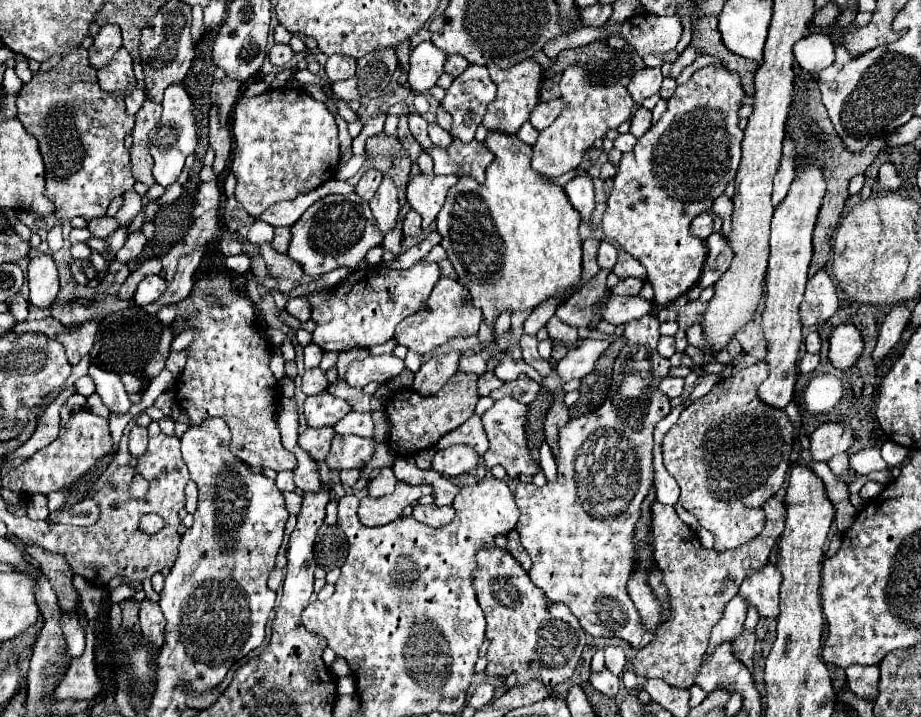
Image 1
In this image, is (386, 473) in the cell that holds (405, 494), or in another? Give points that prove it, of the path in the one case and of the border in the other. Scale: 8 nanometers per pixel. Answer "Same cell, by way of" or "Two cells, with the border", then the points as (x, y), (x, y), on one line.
Two cells, with the border (369, 496), (378, 498), (392, 494), (395, 491), (395, 486), (398, 482)

